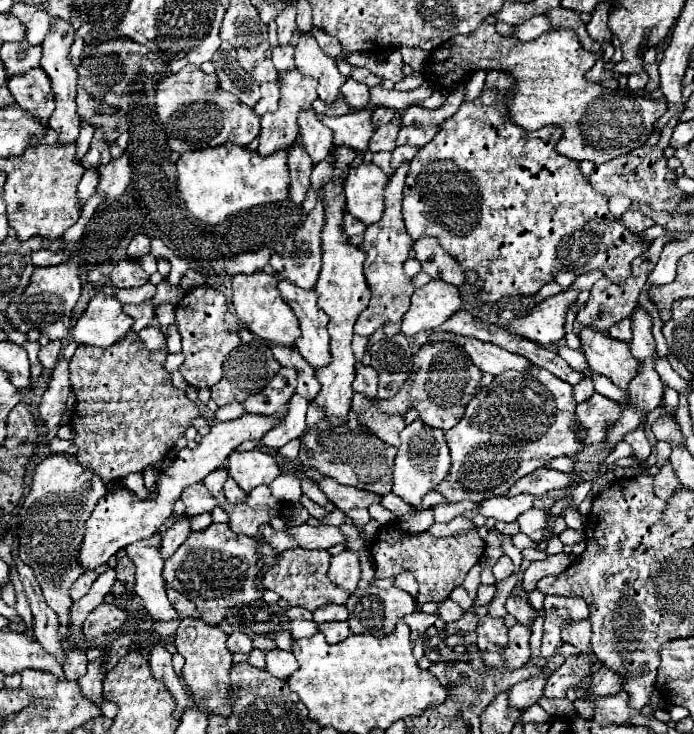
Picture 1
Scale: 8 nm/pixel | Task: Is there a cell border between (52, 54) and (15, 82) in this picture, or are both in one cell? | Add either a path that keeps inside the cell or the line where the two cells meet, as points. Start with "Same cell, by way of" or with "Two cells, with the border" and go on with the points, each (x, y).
Two cells, with the border (40, 67), (49, 76), (49, 80), (51, 80), (51, 90), (55, 99), (55, 109), (48, 123)

